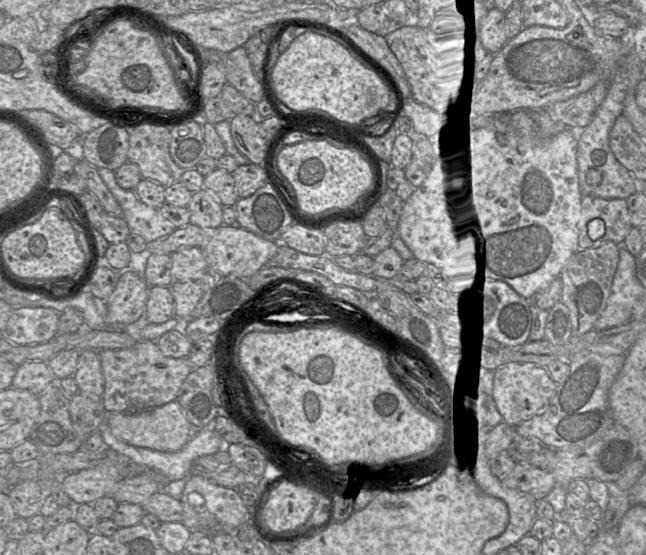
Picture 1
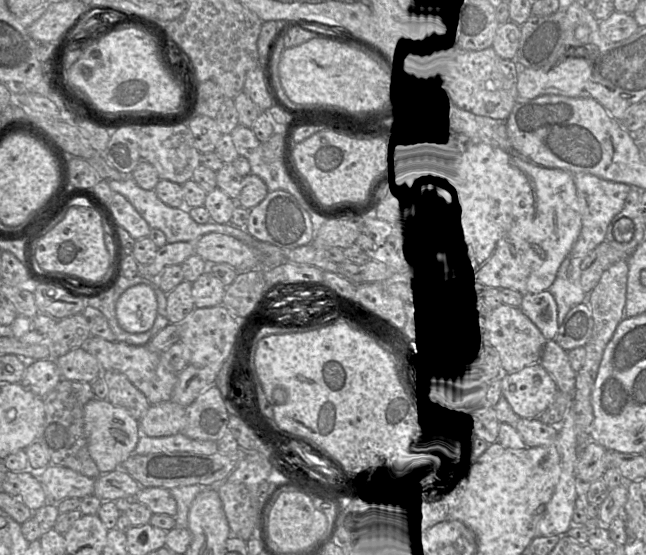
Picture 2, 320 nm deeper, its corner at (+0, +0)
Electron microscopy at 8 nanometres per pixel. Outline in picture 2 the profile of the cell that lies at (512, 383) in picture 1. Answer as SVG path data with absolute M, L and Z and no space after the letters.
M540 363L499 380L502 396L520 418L537 418L554 400L557 386Z

